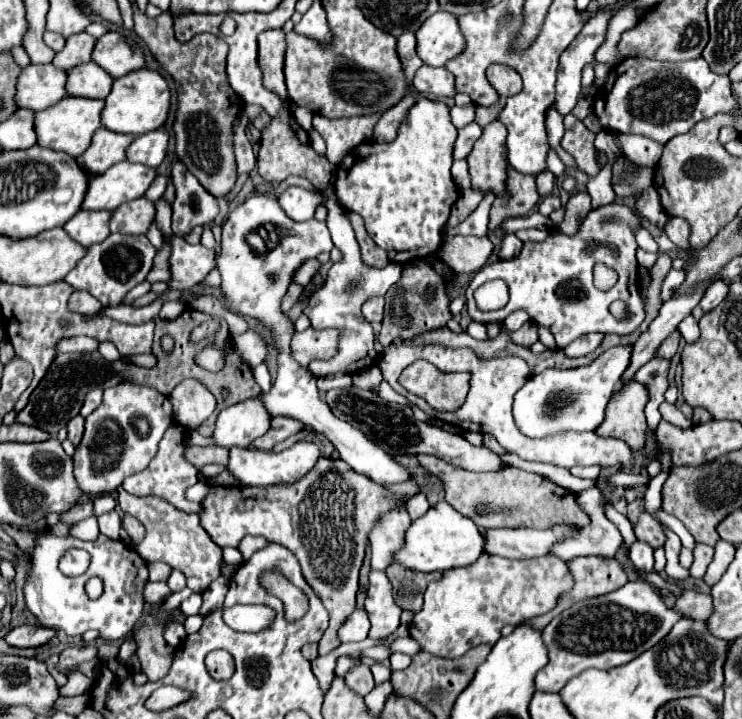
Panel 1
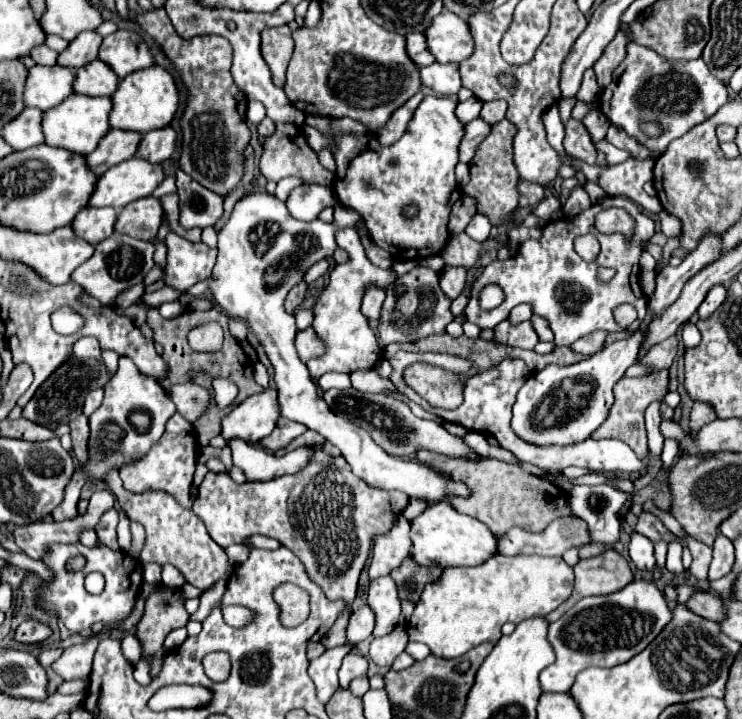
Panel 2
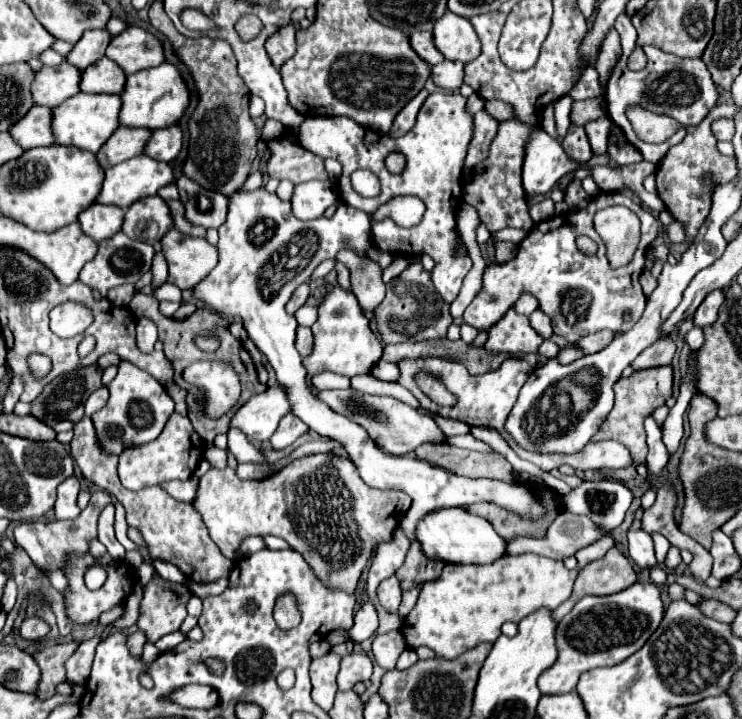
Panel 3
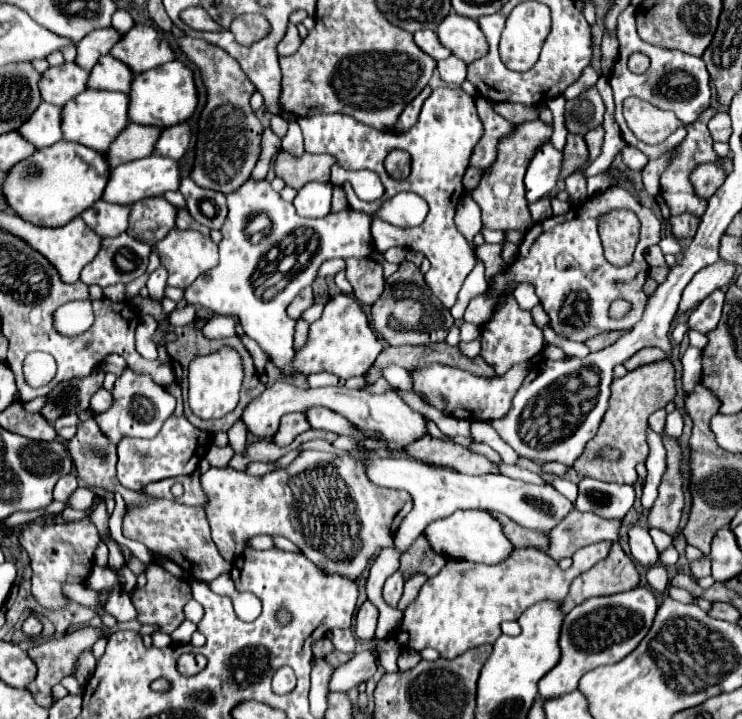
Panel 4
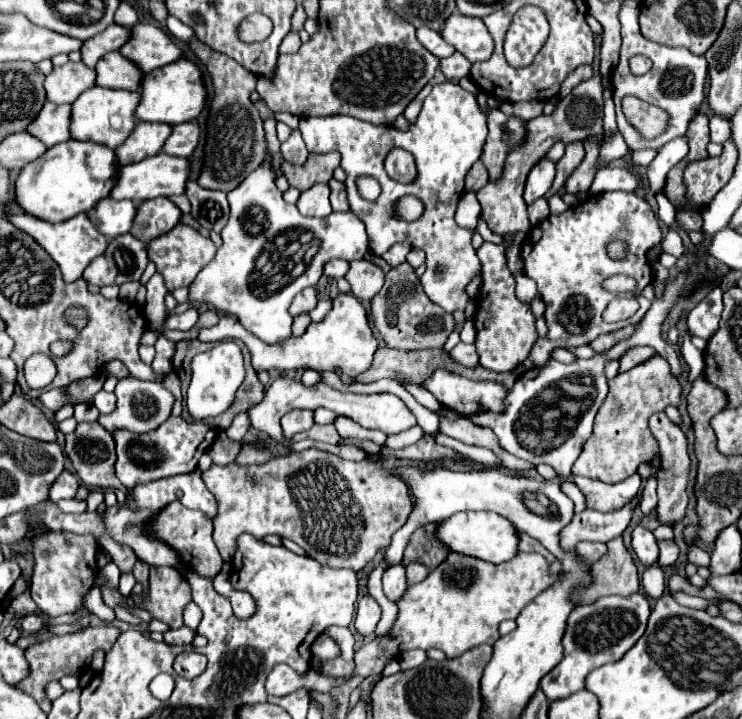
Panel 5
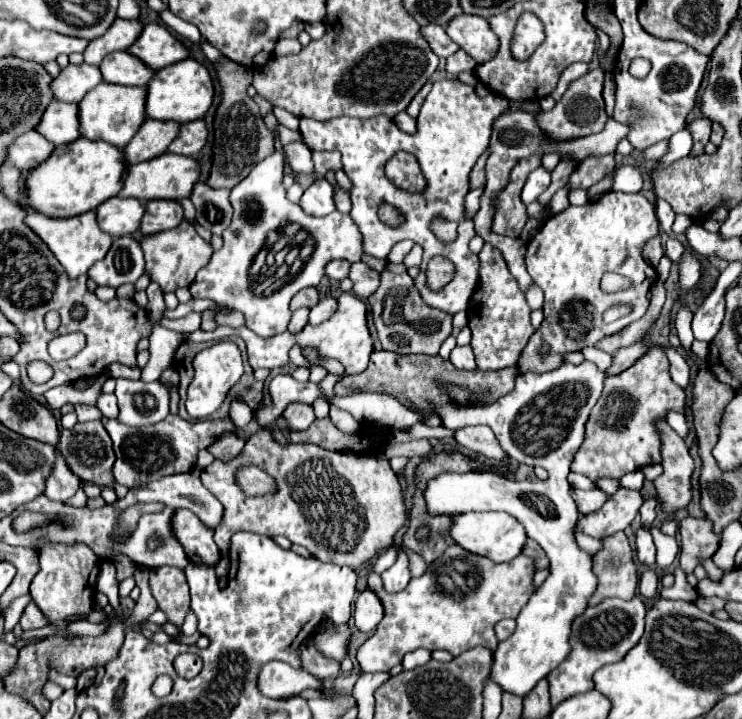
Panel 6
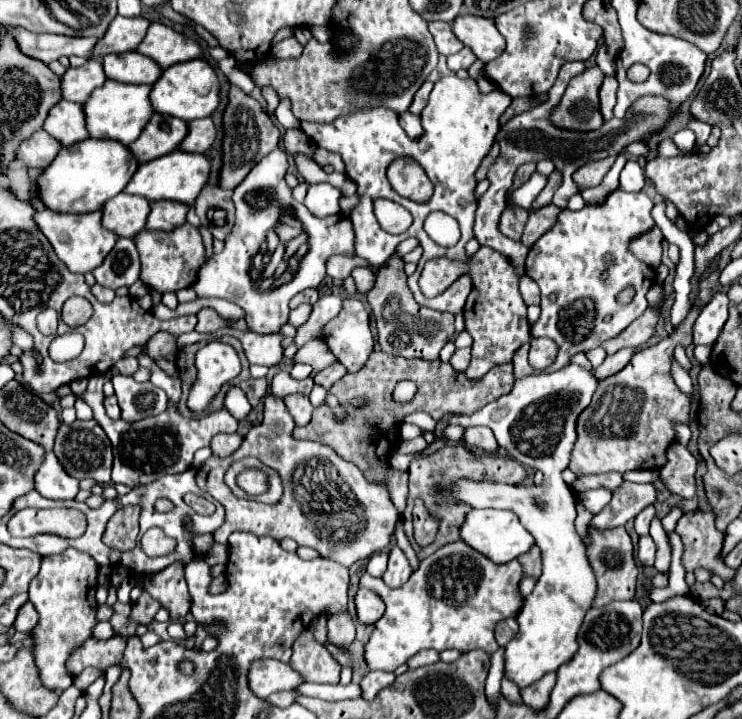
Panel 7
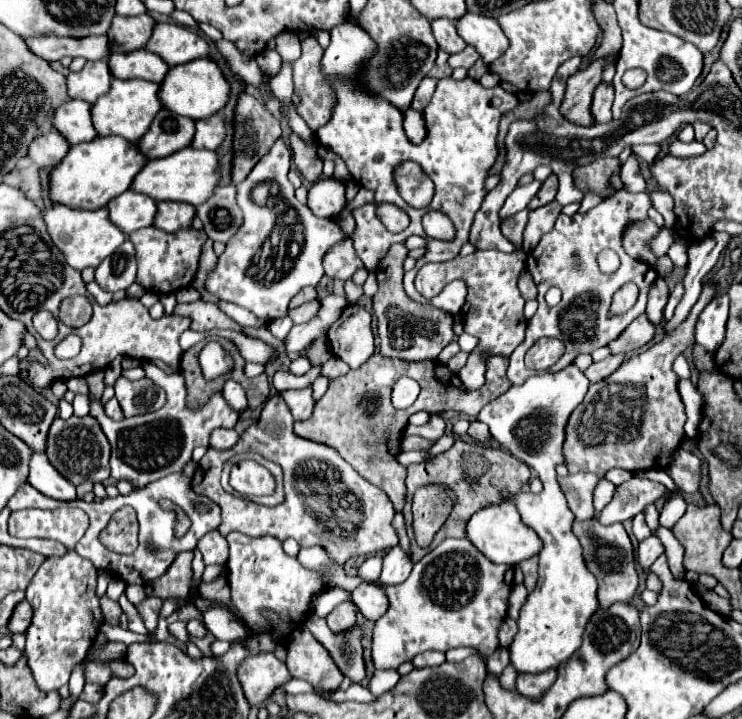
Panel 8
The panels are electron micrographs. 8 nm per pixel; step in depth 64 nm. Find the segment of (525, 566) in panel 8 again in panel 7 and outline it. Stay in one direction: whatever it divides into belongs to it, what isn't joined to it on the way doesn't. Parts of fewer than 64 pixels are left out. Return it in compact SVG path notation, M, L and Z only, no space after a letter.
M532 546L530 552L520 556L520 564L524 566L526 576L540 576L542 572L542 552L538 546Z

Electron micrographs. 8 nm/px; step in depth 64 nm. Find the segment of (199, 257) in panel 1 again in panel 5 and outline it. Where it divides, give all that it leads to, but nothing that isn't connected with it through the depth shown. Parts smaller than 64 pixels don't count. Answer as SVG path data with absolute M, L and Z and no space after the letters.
M178 224L168 234L160 236L158 240L152 240L148 244L148 256L156 264L156 270L162 274L166 288L174 290L174 288L192 284L196 274L214 260L216 246L210 238L202 236L198 230L194 230L190 226L184 226L184 224Z

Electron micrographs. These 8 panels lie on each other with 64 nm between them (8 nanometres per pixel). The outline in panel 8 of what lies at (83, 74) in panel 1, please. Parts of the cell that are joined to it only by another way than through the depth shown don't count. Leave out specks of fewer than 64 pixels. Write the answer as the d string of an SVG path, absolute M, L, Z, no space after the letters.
M134 50L134 52L112 52L108 58L108 68L114 78L120 80L148 80L160 84L168 72L168 64L160 60L160 56L146 52L146 50Z

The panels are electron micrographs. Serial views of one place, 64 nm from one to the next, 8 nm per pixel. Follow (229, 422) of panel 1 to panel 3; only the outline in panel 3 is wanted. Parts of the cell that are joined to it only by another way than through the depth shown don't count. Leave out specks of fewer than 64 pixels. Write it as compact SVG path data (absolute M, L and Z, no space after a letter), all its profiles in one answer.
M280 386L266 388L262 394L252 396L234 414L230 428L242 430L250 440L266 442L274 434L280 418L288 414L288 400Z

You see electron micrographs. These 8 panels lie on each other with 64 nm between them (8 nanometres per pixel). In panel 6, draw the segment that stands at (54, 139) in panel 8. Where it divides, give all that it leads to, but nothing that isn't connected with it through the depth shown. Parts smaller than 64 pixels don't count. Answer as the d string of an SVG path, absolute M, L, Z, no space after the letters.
M30 130L14 138L14 142L8 146L6 160L24 172L28 168L34 168L36 164L42 164L52 150L54 150L54 144L44 140L44 136L38 136L36 130Z

